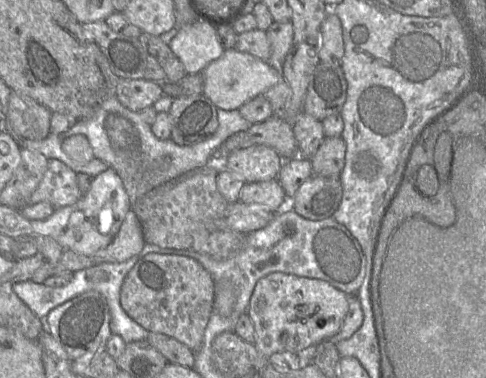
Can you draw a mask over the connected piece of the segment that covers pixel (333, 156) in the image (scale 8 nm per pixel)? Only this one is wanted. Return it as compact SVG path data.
M342 136L326 137L310 159L313 173L325 177L340 177L346 156L346 142Z

